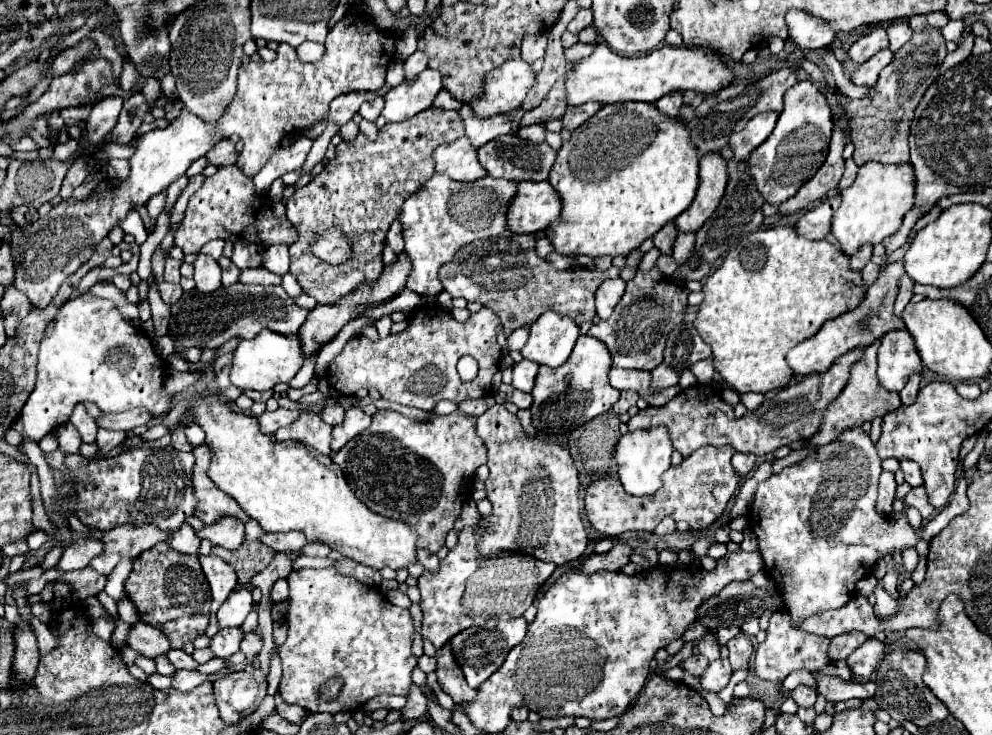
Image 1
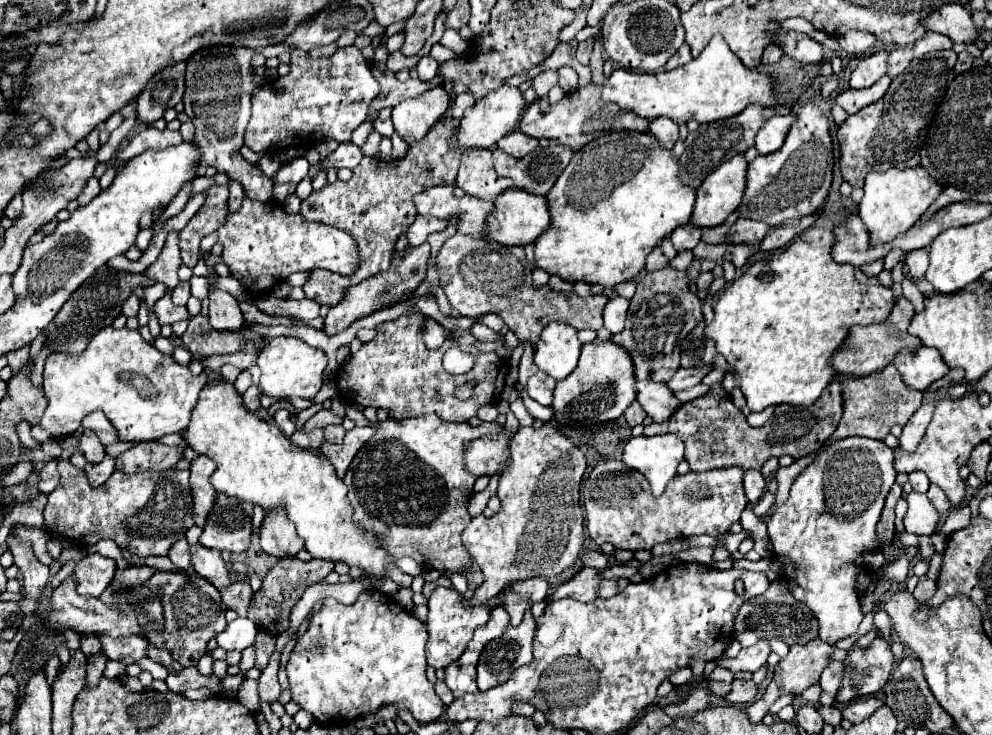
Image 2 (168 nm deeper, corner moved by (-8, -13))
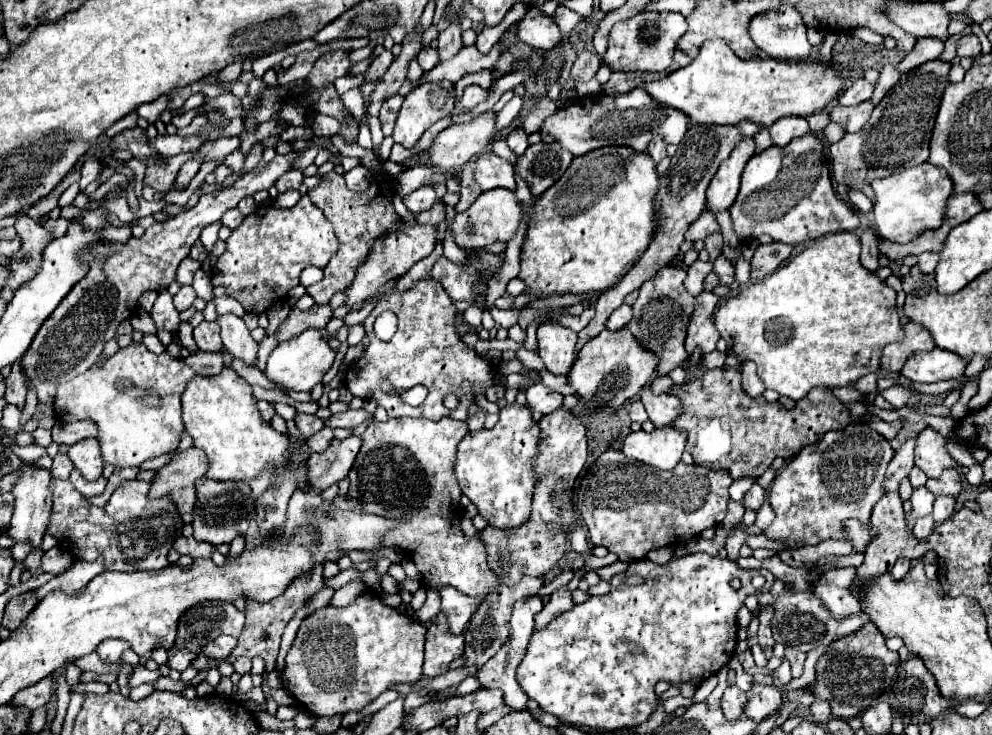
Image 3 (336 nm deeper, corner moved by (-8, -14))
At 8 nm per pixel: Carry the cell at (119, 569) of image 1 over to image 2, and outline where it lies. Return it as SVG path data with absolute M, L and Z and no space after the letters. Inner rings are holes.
M182 537L182 539L178 539L172 547L170 547L170 551L168 551L168 557L170 557L170 561L174 563L174 567L176 569L190 569L192 567L192 557L190 557L190 545L188 545L188 541L186 541L186 537Z

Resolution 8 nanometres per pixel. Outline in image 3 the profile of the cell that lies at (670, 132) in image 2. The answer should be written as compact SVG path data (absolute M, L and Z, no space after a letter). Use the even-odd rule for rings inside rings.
M654 136L652 138L652 144L648 144L648 150L646 152L658 164L666 156L666 144L664 144L664 140L660 140L660 136Z

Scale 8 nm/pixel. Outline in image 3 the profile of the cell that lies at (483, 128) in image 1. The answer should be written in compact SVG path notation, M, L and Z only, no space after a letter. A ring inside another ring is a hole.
M634 88L614 98L604 94L580 98L572 106L562 108L554 116L550 116L542 124L540 132L554 136L556 142L574 156L584 156L586 152L602 146L628 146L634 152L646 152L648 142L652 140L656 130L666 144L678 144L690 124L692 120L684 112L656 102L644 88Z

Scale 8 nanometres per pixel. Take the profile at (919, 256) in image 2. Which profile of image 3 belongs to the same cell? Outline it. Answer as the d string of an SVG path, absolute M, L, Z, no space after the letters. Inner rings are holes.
M926 252L926 254L920 254L918 266L920 266L924 272L934 272L938 260L940 260L940 254L938 254L938 252Z

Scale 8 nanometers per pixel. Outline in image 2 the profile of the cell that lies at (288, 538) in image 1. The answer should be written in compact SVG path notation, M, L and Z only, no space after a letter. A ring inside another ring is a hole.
M266 515L260 529L260 545L268 555L288 559L304 547L304 541L296 535L296 529L284 515Z

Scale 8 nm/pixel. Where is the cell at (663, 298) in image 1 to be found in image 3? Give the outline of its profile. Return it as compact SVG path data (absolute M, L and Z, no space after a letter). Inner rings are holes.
M670 266L660 268L660 272L656 272L654 278L642 284L640 296L632 306L634 316L626 326L636 336L636 340L644 344L644 348L660 356L660 362L656 368L658 376L666 376L674 368L682 366L684 360L690 356L684 348L684 340L686 340L686 326L694 308L694 296L686 292L682 284L684 278L686 278L686 270L670 268Z

